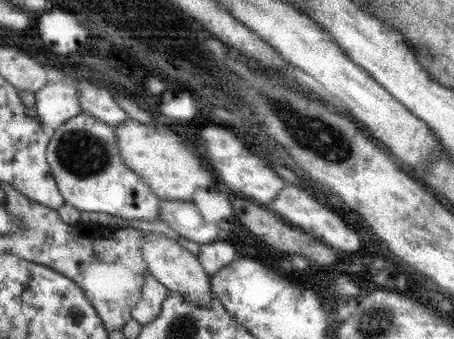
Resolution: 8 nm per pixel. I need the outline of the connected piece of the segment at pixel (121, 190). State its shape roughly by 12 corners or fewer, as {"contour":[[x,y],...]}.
{"contour":[[81,113],[49,139],[66,204],[156,220],[159,198],[124,165],[116,128]]}

